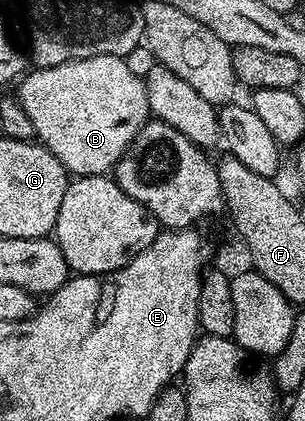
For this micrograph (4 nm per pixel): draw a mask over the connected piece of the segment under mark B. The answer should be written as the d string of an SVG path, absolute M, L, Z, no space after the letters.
M119 55L36 67L19 80L18 86L18 98L34 125L35 138L62 161L65 171L76 177L102 175L115 168L132 138L150 119L144 80L130 73Z

